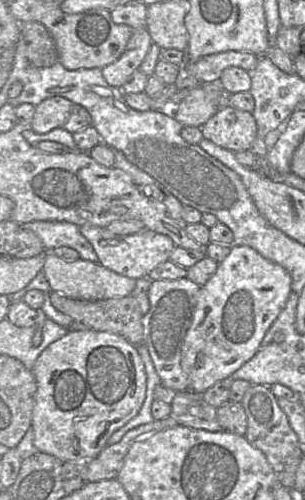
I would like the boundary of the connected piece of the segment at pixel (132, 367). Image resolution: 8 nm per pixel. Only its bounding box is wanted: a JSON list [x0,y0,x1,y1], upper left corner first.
[31,331,147,461]

